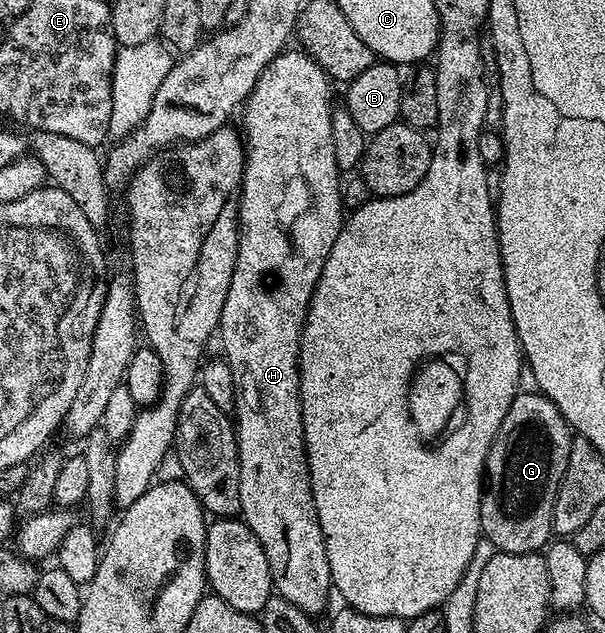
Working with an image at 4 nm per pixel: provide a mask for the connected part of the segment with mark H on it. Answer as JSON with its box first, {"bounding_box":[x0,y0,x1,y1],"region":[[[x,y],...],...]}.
{"bounding_box":[218,49,346,616],"region":[[[285,49],[262,72],[258,84],[254,84],[252,94],[242,107],[244,126],[244,179],[240,182],[240,239],[238,252],[234,260],[234,276],[230,280],[230,288],[226,296],[226,304],[222,308],[222,316],[218,327],[218,342],[222,349],[222,357],[230,364],[230,372],[234,372],[234,388],[236,389],[236,408],[234,411],[234,429],[238,444],[238,460],[240,461],[240,479],[238,480],[238,496],[240,497],[239,517],[258,536],[258,544],[262,544],[262,552],[266,552],[266,560],[270,564],[272,584],[275,593],[281,594],[290,604],[298,604],[302,612],[313,616],[328,606],[328,593],[333,593],[330,560],[326,560],[326,544],[322,536],[322,528],[318,524],[318,512],[314,504],[314,492],[308,475],[308,453],[304,443],[304,425],[302,424],[302,404],[300,403],[300,341],[306,324],[306,316],[310,308],[310,300],[318,280],[322,276],[322,268],[326,268],[326,260],[330,256],[330,248],[334,248],[334,240],[338,240],[341,228],[346,221],[346,209],[340,199],[340,178],[342,172],[334,160],[334,136],[330,132],[330,120],[334,109],[332,102],[333,83],[324,69],[314,61],[303,49]]]}

